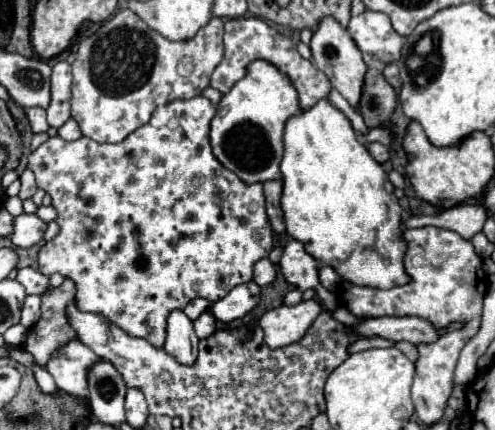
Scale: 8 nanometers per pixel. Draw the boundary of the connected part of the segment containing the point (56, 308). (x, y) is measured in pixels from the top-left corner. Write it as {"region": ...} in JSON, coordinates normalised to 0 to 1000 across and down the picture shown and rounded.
{"region":[[[131,647],[131,656],[103,684],[91,684],[83,693],[83,740],[71,758],[63,758],[51,800],[42,805],[51,819],[67,828],[71,847],[91,856],[107,819],[127,809],[139,791],[156,786],[135,740],[135,707],[147,693],[152,693],[152,660],[139,647]]]}

